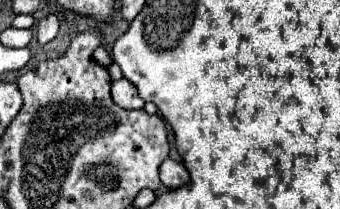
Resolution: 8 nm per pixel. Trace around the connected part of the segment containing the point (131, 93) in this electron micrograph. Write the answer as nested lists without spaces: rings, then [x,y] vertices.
[[[125,78],[113,82],[113,86],[111,86],[111,96],[113,96],[113,102],[115,102],[117,106],[125,108],[125,110],[139,110],[139,108],[143,108],[143,104],[145,104],[145,102],[139,98],[137,88],[135,88],[129,80],[125,80]]]

